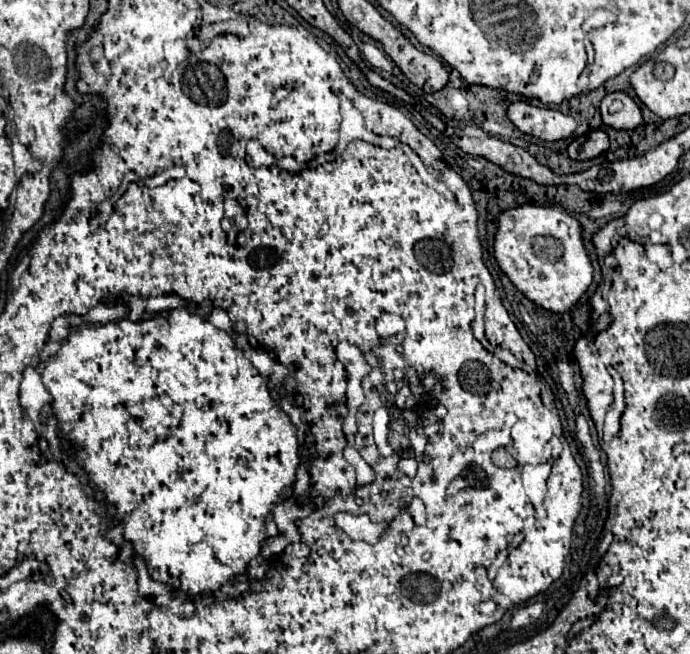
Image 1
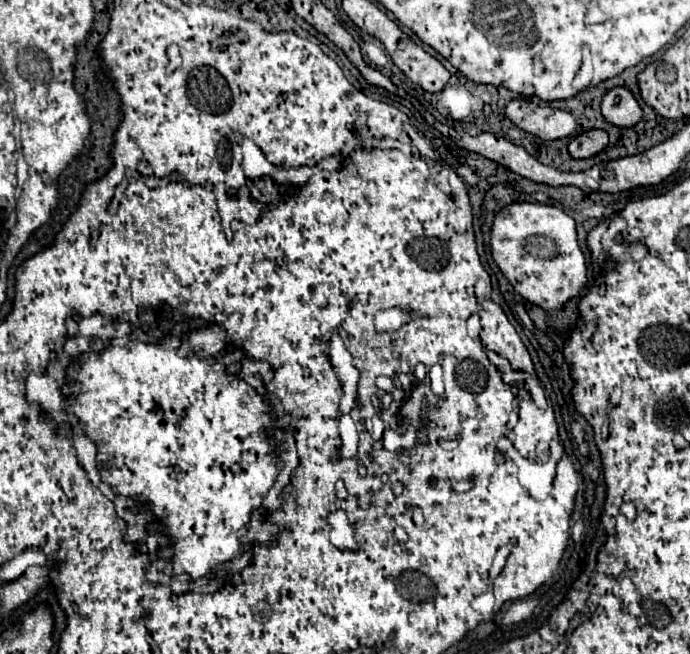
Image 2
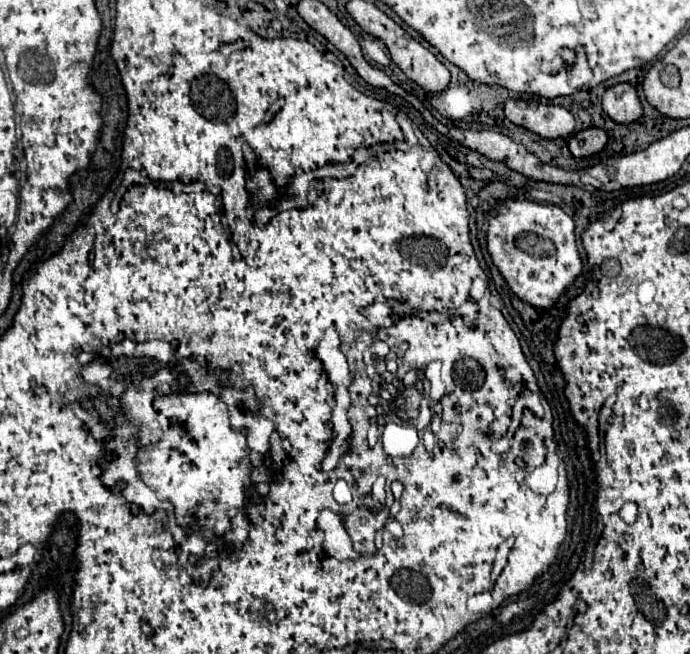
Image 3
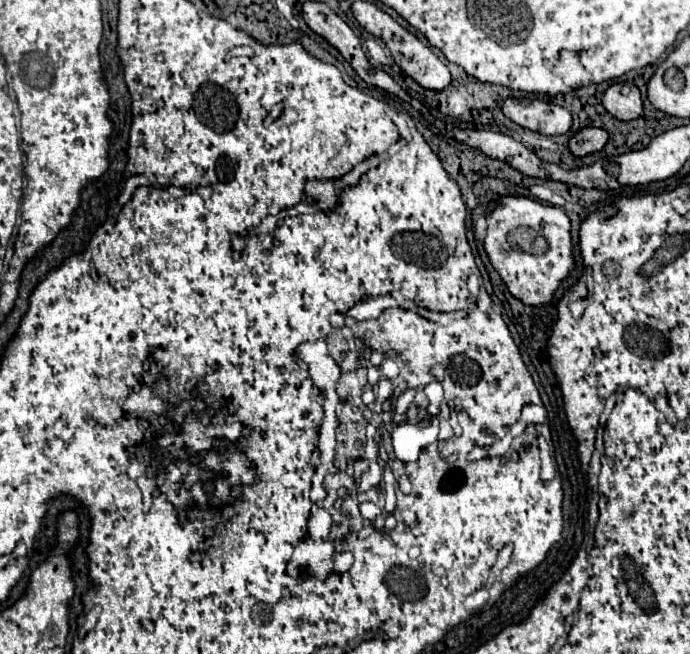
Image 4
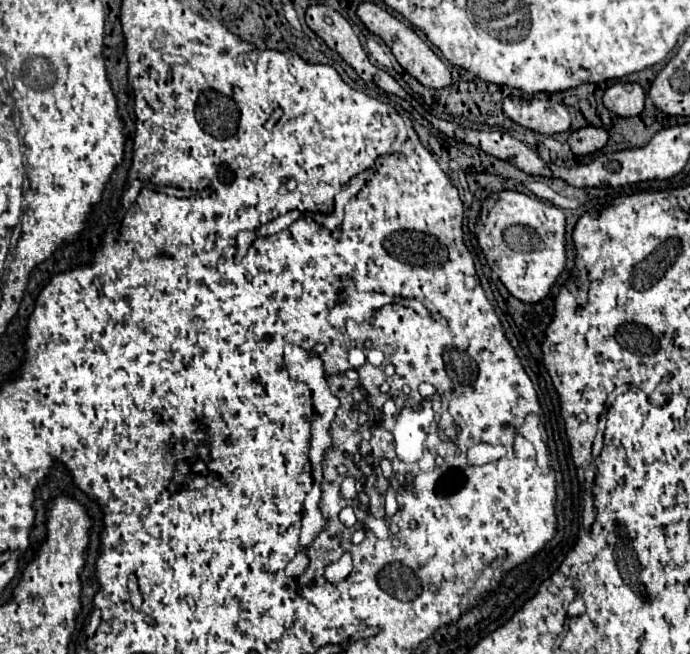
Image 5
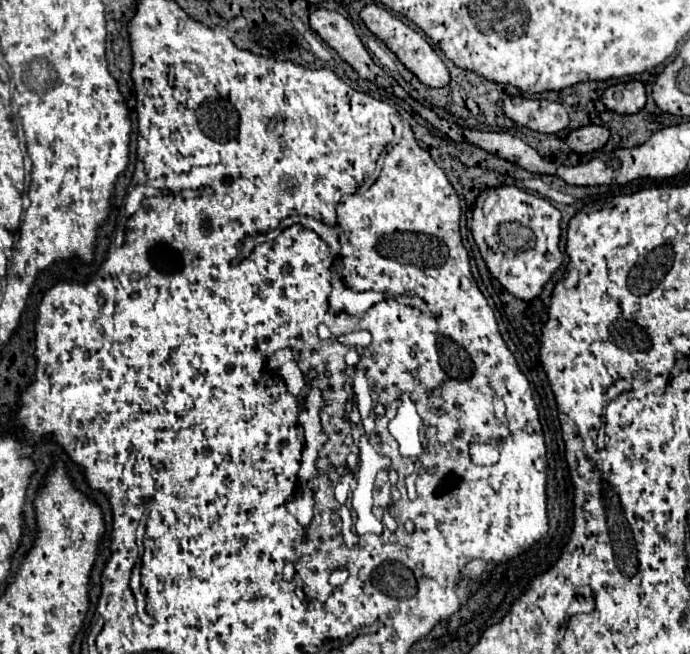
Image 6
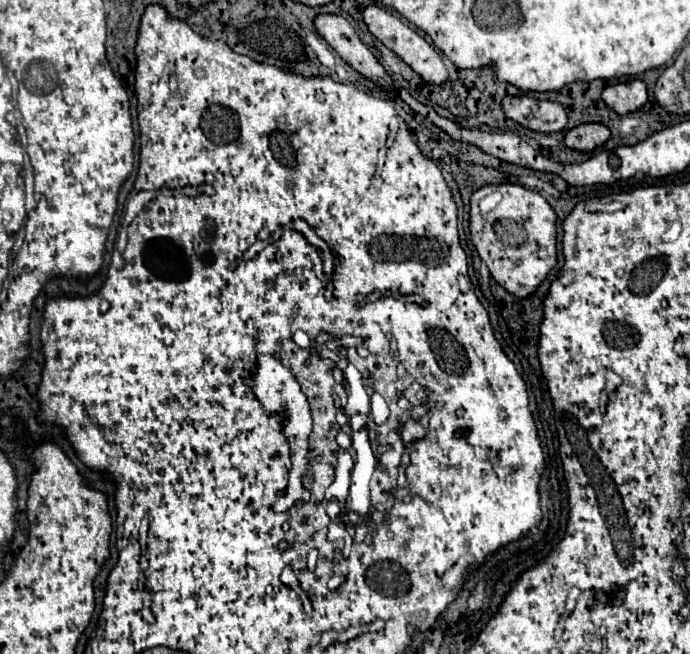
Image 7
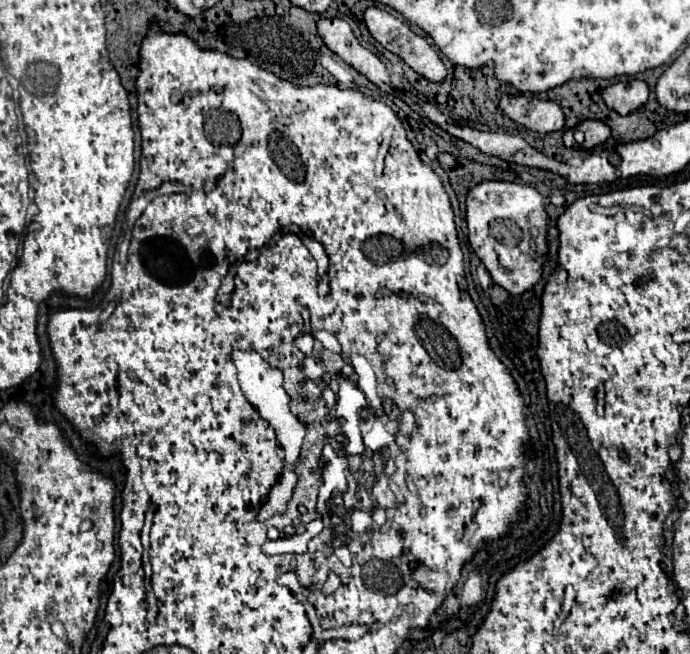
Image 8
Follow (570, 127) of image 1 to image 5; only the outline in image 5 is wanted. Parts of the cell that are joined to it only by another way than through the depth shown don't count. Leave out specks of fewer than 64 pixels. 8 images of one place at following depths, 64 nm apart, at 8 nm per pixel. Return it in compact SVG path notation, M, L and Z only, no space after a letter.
M508 96L504 100L504 114L516 124L540 134L558 134L570 128L568 110L552 100L524 100L518 96Z

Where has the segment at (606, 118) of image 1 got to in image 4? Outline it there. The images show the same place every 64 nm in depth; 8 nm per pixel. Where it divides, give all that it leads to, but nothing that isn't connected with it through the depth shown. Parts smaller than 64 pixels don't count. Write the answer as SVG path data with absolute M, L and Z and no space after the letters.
M612 84L602 104L618 120L634 120L642 114L642 94L636 84Z

